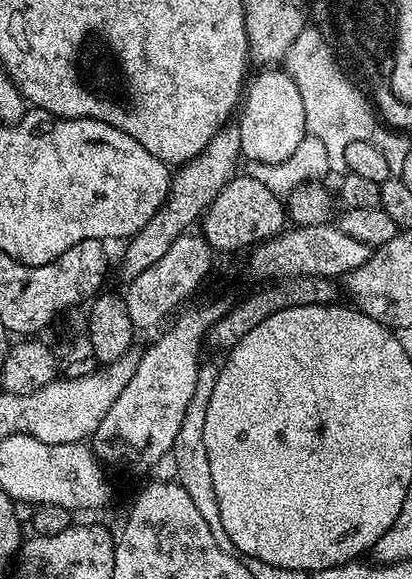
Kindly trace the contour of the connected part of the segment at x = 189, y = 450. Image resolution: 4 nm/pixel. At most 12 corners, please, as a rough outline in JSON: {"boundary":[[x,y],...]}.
{"boundary":[[203,365],[172,459],[224,552],[235,553],[212,488],[204,416],[219,367]]}

